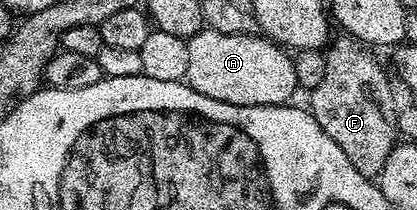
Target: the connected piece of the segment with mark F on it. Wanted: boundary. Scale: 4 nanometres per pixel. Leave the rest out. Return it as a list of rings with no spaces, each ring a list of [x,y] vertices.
[[[334,35],[324,49],[324,54],[323,82],[319,82],[319,86],[308,93],[308,111],[313,113],[315,122],[319,122],[327,138],[331,138],[331,142],[335,142],[335,146],[347,154],[351,166],[355,166],[359,174],[370,178],[380,177],[395,146],[395,124],[390,117],[389,120],[385,117],[384,110],[377,105],[373,96],[389,96],[393,88],[380,62],[372,56],[374,53],[354,36]]]

